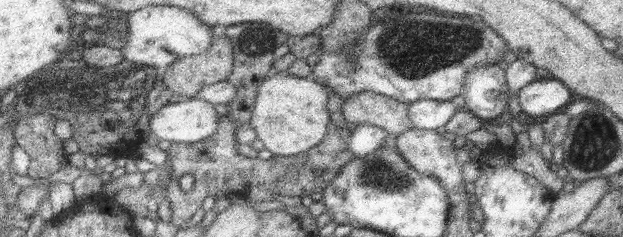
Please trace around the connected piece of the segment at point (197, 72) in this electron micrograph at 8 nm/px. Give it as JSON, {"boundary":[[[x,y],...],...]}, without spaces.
{"boundary":[[[213,27],[213,32],[214,43],[211,50],[198,54],[197,57],[181,57],[164,69],[165,84],[173,90],[173,94],[177,94],[176,98],[195,98],[206,86],[228,80],[233,74],[236,60],[232,40],[220,29]]]}

